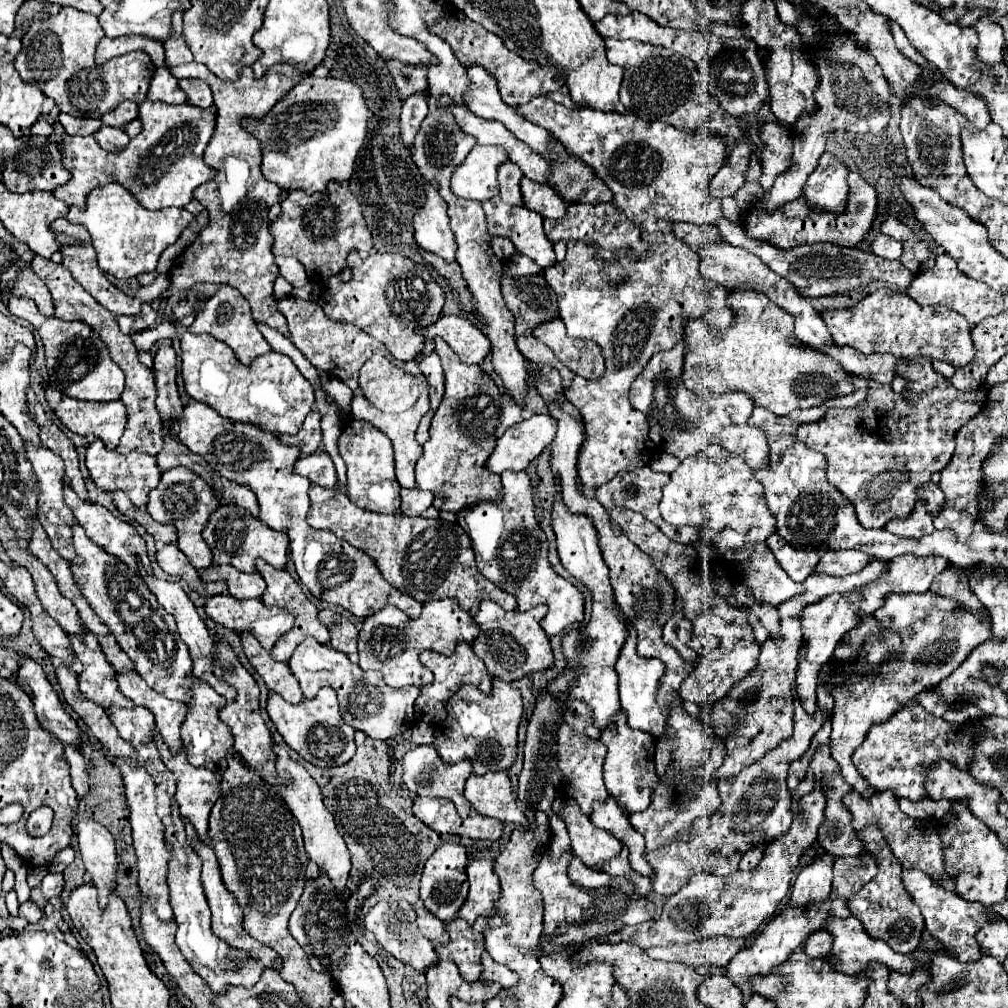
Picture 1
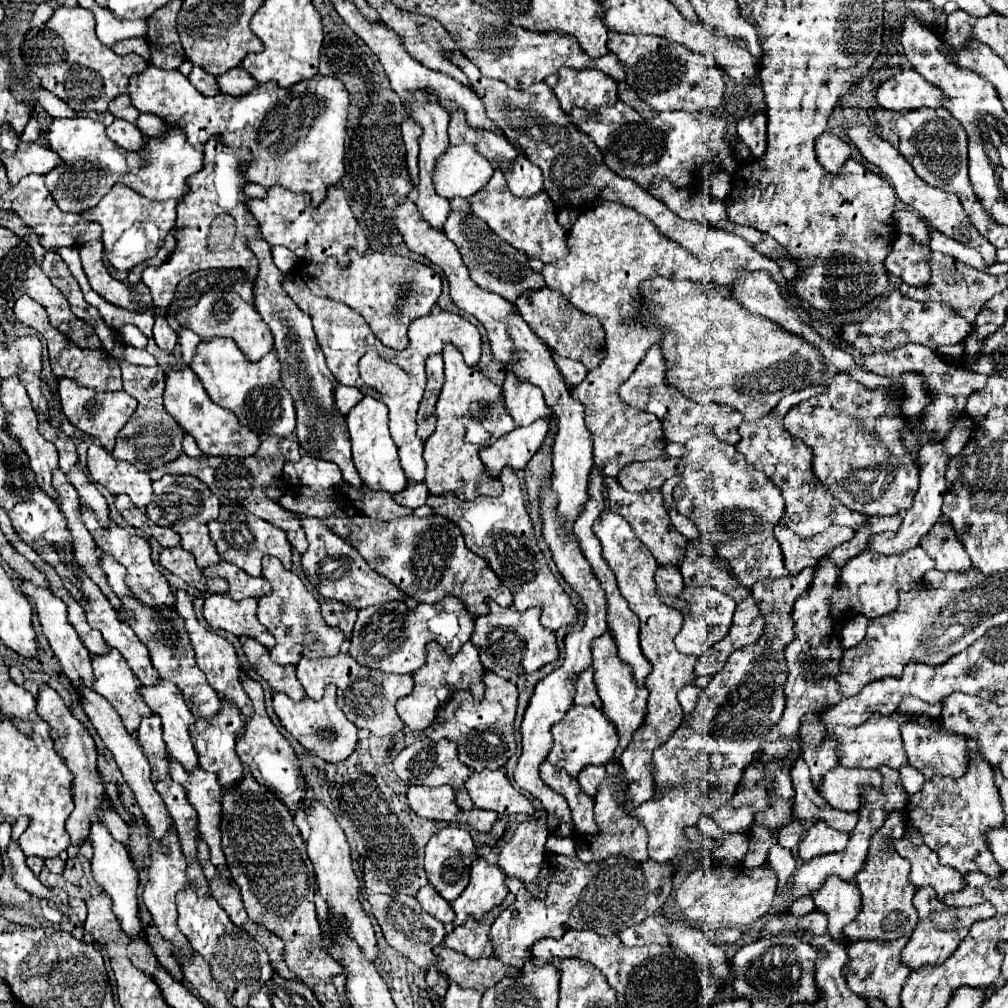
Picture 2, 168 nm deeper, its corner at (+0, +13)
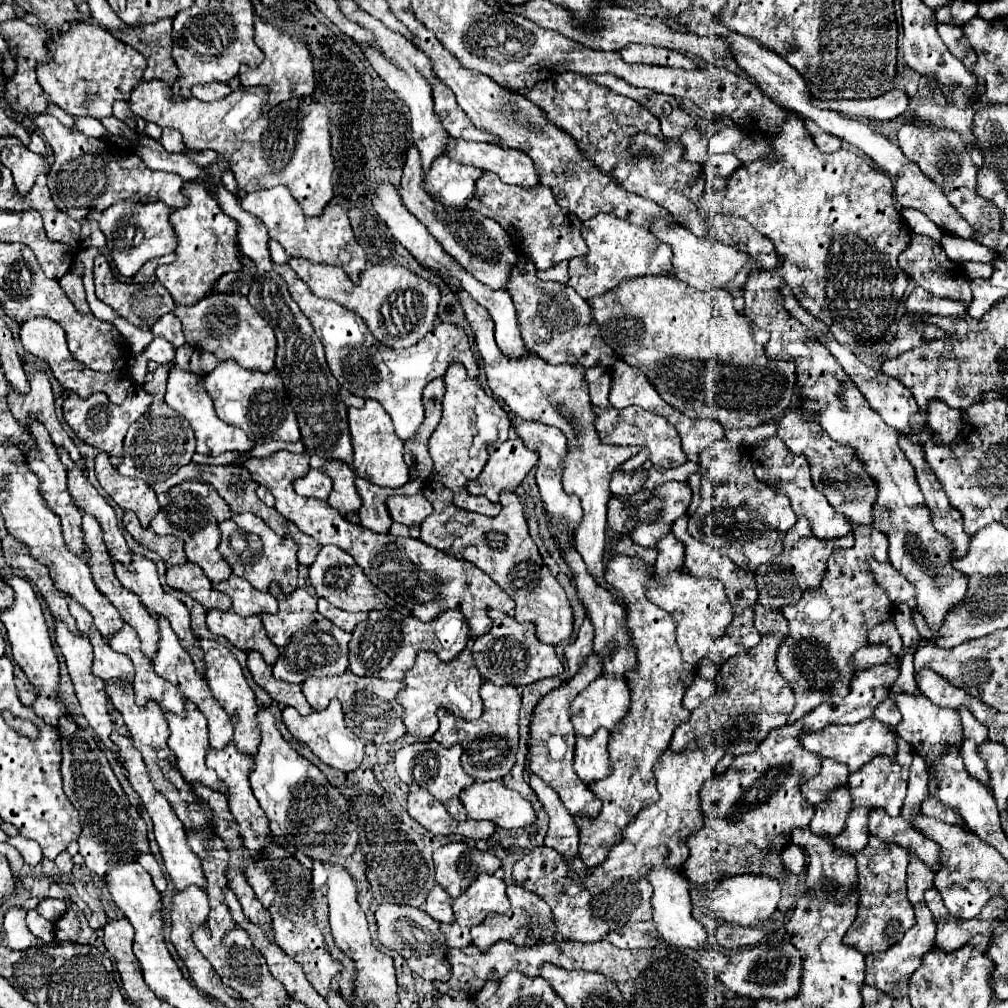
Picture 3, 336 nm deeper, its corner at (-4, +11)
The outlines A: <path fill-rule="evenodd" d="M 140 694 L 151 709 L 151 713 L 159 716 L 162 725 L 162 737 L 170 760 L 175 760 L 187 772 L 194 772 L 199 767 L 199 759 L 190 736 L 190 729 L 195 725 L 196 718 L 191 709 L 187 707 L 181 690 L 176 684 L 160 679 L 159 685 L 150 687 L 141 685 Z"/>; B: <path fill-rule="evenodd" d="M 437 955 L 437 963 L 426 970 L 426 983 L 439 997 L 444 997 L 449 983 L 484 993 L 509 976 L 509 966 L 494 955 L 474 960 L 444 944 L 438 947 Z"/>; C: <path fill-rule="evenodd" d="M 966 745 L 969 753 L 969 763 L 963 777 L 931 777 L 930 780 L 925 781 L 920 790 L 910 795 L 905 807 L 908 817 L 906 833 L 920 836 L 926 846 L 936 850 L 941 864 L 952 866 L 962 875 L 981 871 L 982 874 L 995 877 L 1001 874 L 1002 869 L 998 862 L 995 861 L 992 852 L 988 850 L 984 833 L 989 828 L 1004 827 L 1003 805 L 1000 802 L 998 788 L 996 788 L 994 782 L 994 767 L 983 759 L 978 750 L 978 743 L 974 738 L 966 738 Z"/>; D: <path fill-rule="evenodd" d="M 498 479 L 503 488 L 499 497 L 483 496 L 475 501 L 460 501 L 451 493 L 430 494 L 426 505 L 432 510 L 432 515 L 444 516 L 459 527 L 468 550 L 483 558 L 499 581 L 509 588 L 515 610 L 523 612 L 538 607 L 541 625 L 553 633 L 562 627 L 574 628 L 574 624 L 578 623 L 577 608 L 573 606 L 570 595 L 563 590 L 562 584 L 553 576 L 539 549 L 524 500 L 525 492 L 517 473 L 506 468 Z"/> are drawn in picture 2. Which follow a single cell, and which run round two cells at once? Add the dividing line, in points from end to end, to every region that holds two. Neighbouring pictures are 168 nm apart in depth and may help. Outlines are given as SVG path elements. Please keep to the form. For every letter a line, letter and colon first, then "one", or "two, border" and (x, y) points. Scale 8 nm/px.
A: one
B: one
C: one
D: one

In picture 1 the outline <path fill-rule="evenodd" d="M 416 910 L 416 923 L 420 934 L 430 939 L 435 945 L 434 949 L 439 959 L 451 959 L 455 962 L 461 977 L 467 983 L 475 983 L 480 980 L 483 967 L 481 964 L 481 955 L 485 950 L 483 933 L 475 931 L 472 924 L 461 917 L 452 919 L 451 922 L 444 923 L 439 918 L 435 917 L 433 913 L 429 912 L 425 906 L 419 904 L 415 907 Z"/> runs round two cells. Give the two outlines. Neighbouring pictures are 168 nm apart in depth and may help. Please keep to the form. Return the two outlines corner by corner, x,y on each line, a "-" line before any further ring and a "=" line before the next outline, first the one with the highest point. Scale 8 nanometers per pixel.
419,904
415,907
416,923
420,934
430,939
434,945
448,945
450,938
447,932
446,923
435,917
425,906
=
458,916
447,922
446,928
450,941
448,945
434,946
438,958
454,961
467,983
479,981
483,971
481,955
485,950
483,933
475,931
472,924

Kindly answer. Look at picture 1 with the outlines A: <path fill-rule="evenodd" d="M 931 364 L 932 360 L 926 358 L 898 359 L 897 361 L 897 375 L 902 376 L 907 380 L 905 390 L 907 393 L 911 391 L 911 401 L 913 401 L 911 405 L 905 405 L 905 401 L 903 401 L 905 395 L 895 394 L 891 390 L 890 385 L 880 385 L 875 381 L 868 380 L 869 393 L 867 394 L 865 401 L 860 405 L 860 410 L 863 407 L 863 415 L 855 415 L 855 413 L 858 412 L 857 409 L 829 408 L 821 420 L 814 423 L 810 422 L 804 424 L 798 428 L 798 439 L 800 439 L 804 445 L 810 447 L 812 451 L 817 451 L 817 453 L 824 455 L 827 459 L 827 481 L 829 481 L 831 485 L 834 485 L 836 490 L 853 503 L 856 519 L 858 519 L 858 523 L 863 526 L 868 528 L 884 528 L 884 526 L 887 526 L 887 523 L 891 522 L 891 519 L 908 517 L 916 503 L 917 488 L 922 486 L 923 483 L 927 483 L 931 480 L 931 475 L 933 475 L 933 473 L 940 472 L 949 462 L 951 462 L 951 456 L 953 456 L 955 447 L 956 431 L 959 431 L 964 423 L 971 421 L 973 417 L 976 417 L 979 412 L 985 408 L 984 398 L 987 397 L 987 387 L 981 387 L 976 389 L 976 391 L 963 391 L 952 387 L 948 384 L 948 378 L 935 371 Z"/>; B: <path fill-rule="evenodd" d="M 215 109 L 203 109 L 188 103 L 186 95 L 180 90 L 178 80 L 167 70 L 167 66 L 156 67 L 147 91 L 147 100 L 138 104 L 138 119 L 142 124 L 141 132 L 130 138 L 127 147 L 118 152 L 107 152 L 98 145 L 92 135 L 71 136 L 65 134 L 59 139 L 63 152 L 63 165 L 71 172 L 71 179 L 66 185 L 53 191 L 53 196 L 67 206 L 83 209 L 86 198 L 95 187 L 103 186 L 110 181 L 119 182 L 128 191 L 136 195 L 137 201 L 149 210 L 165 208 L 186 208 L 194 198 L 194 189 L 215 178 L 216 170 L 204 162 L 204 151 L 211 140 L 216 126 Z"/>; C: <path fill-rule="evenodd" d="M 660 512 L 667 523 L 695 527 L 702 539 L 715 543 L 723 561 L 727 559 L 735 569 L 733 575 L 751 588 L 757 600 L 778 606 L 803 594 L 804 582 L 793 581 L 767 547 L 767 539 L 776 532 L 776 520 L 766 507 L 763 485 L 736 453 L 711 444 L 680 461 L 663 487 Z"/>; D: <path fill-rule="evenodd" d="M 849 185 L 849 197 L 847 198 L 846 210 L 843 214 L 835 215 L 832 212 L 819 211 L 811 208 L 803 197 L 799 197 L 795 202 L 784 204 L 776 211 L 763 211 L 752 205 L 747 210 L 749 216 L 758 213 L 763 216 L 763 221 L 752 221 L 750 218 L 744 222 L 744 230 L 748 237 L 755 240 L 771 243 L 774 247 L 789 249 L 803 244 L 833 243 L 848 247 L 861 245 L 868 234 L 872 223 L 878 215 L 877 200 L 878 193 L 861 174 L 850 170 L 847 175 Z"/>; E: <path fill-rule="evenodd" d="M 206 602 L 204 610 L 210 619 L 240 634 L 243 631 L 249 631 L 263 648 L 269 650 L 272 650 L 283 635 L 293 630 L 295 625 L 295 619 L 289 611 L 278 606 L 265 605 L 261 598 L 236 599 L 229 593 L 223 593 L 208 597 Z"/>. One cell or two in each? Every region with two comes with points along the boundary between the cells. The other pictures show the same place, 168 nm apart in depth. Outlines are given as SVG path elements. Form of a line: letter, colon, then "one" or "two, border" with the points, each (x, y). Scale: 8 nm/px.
A: one
B: two, border (147, 99), (170, 103), (186, 102)
C: one
D: one
E: one

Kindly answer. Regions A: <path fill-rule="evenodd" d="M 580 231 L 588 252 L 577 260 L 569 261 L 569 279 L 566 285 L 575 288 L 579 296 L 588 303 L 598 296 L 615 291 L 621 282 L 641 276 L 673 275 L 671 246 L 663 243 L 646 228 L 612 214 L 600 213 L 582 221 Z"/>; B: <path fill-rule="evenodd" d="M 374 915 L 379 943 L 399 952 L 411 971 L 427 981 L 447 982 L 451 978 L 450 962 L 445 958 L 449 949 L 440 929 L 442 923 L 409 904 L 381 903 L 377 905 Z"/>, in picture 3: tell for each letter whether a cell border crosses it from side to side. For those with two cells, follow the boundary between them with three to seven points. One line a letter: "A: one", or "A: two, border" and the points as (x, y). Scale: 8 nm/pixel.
A: one
B: one

